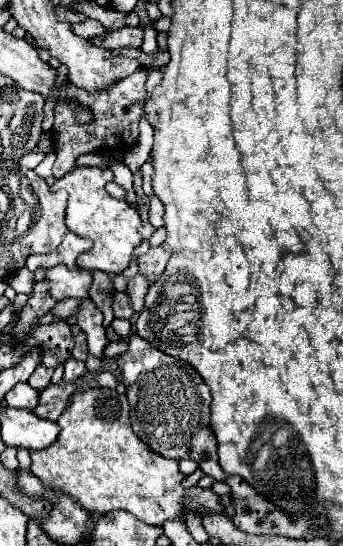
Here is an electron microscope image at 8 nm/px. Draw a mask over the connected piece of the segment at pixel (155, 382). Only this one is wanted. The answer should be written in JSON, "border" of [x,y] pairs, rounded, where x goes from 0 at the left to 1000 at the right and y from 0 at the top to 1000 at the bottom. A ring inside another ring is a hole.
{"border":[[[385,614],[373,621],[379,636],[362,650],[344,654],[344,672],[356,676],[356,698],[367,705],[367,723],[379,738],[379,771],[391,793],[461,833],[484,841],[566,841],[577,855],[624,874],[636,881],[636,866],[653,866],[636,852],[630,837],[630,800],[618,786],[606,782],[612,775],[612,716],[589,690],[571,683],[571,676],[525,658],[507,658],[472,643],[461,643],[449,632],[437,632],[426,621]]]}

